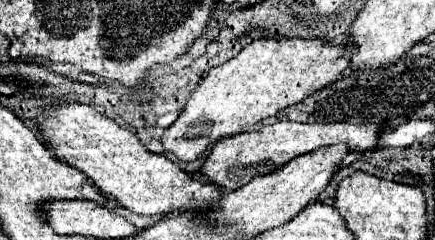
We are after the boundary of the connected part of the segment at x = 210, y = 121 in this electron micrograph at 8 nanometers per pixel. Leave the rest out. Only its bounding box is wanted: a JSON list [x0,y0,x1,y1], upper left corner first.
[163,39,351,161]

